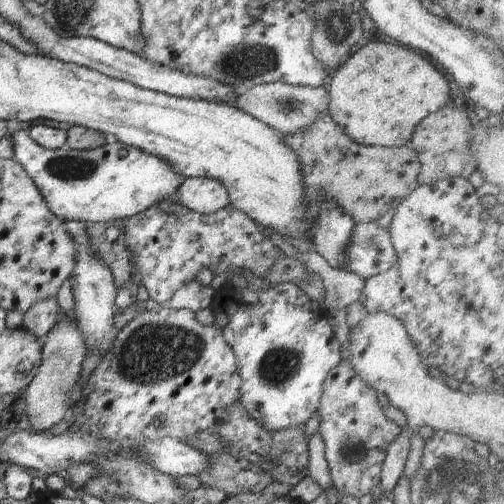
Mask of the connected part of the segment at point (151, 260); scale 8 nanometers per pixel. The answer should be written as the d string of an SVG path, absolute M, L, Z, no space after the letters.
M176 200L171 213L164 212L158 205L154 205L127 219L120 226L126 231L127 250L130 255L133 255L133 278L139 285L142 284L146 288L149 298L160 305L172 301L177 290L182 285L196 280L197 274L203 268L211 270L213 274L234 271L236 274L232 277L232 284L237 284L242 283L241 278L245 270L250 270L252 274L265 278L275 260L281 255L281 250L270 237L267 237L261 225L241 210L234 208L232 204L210 214L200 214Z

